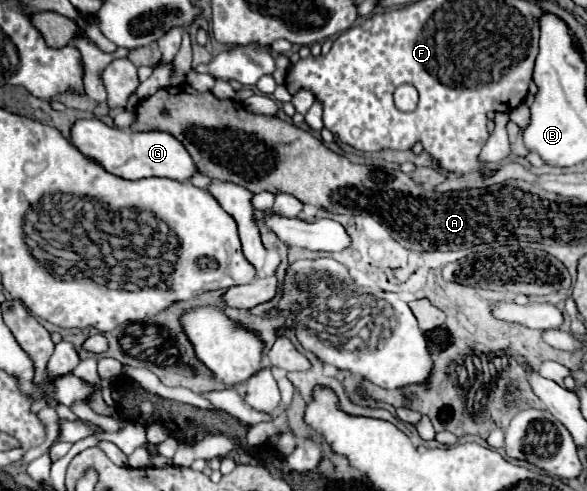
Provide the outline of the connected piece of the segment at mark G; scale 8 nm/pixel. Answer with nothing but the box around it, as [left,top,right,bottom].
[70,119,198,181]

